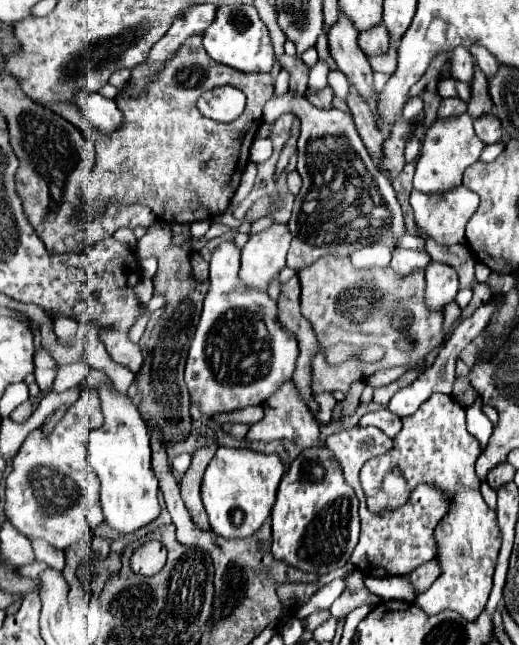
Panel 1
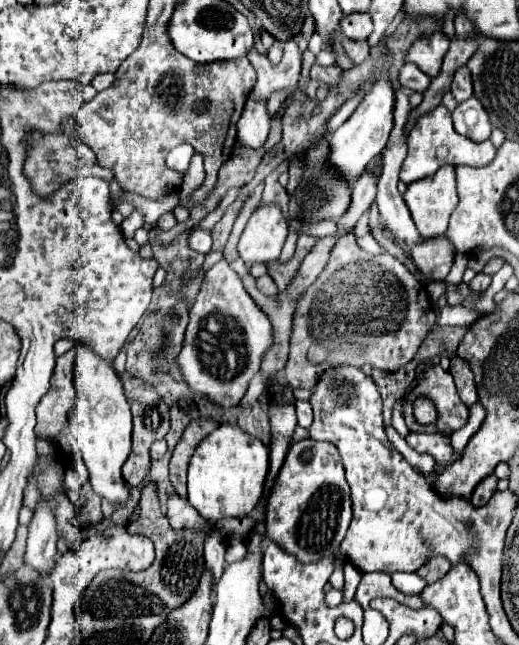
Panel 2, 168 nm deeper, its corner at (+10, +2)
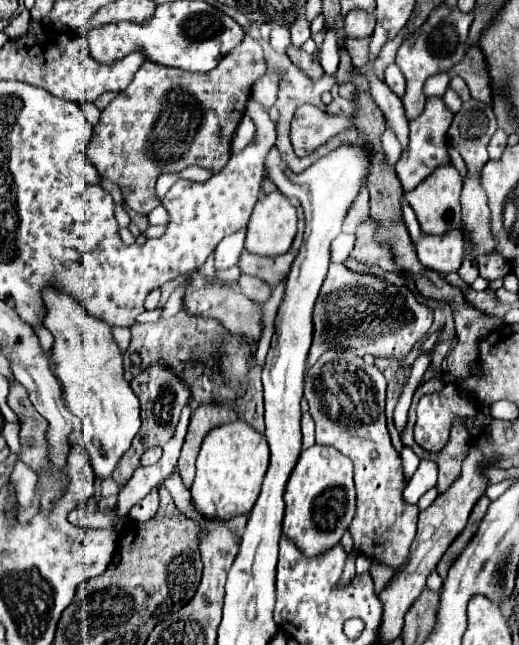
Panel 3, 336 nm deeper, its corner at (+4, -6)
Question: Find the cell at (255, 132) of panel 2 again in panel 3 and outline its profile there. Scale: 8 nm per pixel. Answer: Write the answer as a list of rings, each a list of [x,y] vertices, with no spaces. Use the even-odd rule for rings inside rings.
[[[266,72],[258,84],[254,84],[254,102],[258,102],[266,112],[274,106],[276,102],[276,92],[278,92],[278,74],[276,72]]]

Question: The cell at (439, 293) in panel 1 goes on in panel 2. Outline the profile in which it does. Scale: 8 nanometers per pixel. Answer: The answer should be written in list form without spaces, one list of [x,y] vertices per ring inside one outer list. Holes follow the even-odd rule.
[[[436,236],[424,240],[424,244],[416,244],[410,248],[410,256],[420,270],[420,274],[428,280],[444,280],[452,268],[456,248],[446,236]]]

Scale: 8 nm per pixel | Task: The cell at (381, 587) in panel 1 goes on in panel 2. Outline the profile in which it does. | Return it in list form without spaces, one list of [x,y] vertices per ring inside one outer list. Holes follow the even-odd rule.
[[[396,572],[392,576],[392,584],[396,586],[396,590],[404,592],[404,594],[420,594],[428,584],[424,578],[420,578],[418,574],[406,574],[406,572]]]

